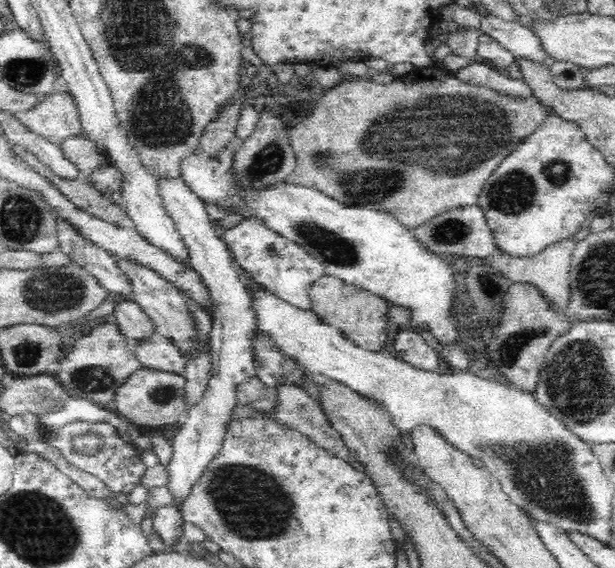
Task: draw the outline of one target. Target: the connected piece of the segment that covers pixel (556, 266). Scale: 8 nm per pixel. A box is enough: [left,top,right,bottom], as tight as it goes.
[491,237,577,313]

